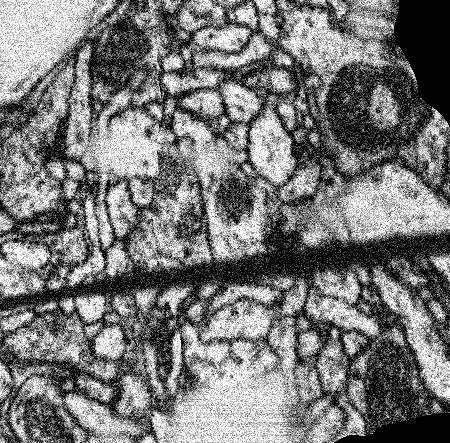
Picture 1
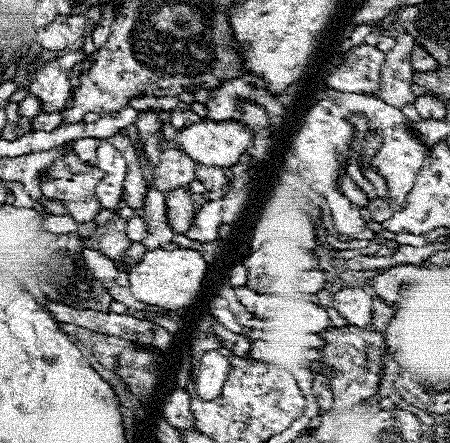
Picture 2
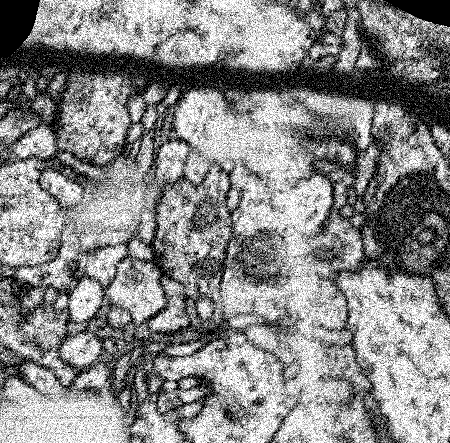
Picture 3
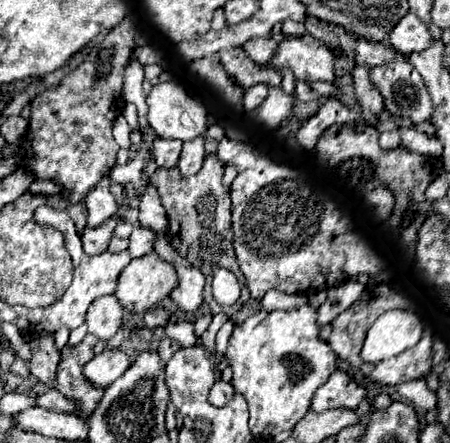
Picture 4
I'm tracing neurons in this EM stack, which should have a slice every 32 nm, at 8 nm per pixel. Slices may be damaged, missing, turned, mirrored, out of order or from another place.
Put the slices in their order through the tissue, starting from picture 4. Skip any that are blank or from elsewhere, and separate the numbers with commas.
4, 3, 2, 1

